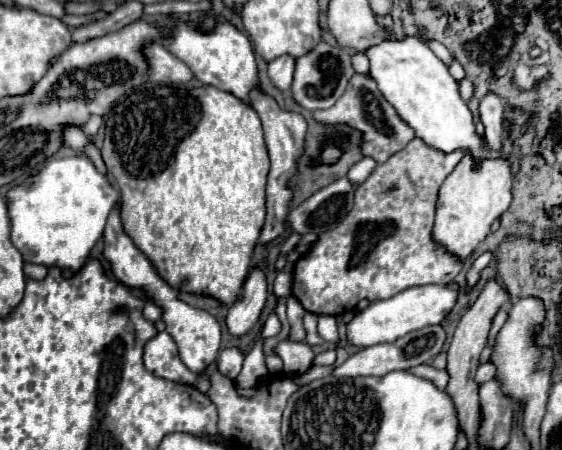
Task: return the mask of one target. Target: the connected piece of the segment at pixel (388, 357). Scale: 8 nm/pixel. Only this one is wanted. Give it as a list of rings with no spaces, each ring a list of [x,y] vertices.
[[[437,324],[437,326],[425,326],[421,330],[415,330],[391,344],[375,344],[369,348],[363,348],[359,352],[355,352],[353,356],[349,356],[341,366],[337,366],[331,374],[335,378],[357,378],[357,376],[385,376],[393,370],[409,370],[413,366],[425,364],[431,358],[435,358],[445,342],[445,330]]]

